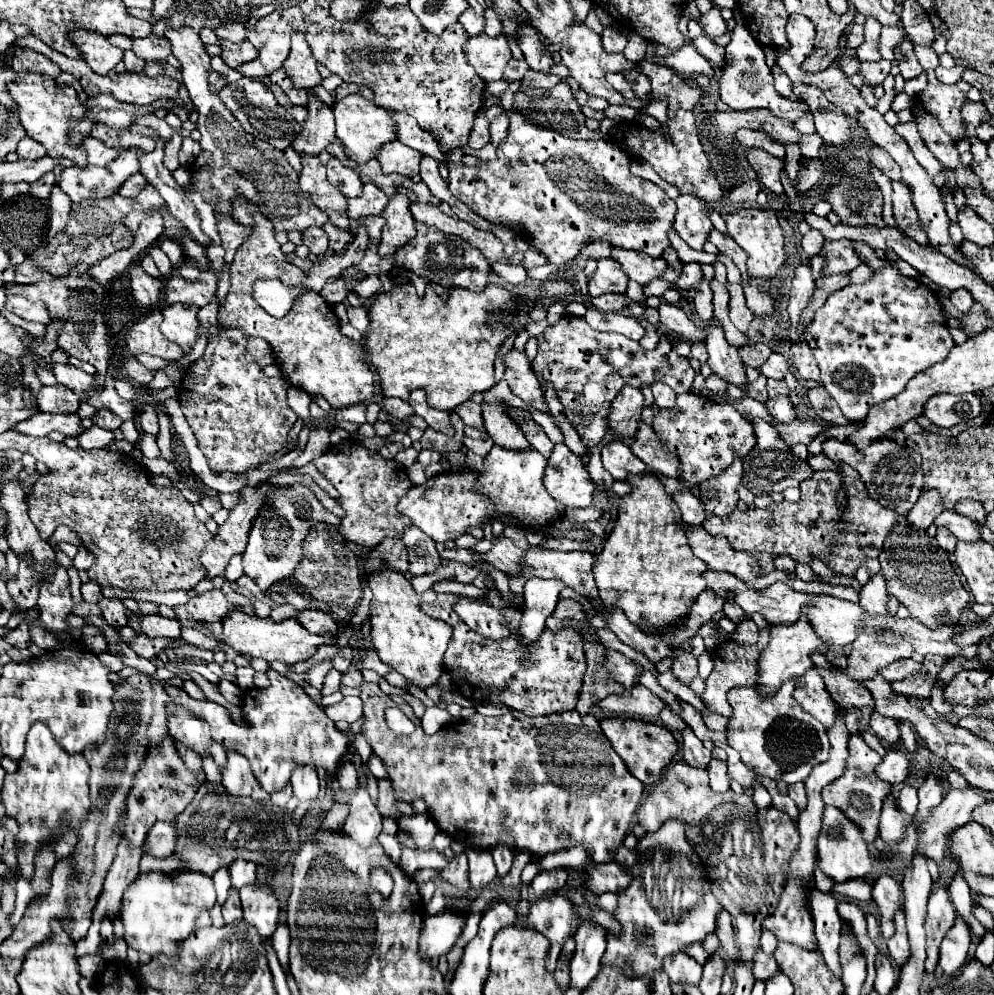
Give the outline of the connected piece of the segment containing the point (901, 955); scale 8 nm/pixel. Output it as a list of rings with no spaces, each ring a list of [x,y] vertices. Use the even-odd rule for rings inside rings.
[[[894,935],[892,939],[888,939],[888,953],[890,953],[890,957],[892,957],[898,965],[902,965],[902,963],[908,959],[908,955],[910,955],[908,935],[906,935],[906,939],[898,939],[896,935]]]

